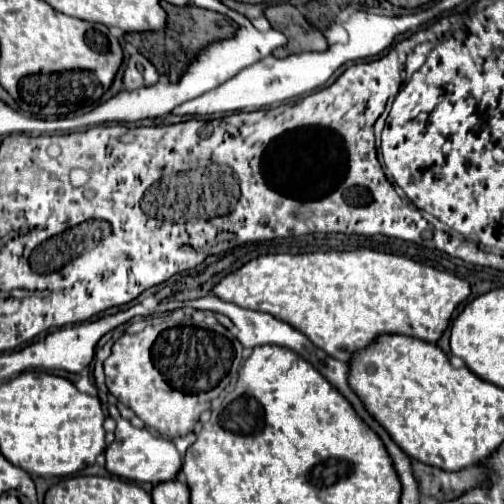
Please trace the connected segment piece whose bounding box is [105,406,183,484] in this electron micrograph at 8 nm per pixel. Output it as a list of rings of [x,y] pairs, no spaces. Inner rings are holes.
[[[109,406],[109,414],[115,418],[117,428],[115,428],[115,440],[111,446],[107,446],[105,450],[105,460],[107,460],[107,470],[111,474],[117,474],[121,478],[127,480],[135,480],[135,482],[151,482],[151,484],[159,484],[159,482],[167,482],[173,480],[177,476],[177,472],[181,470],[183,458],[177,452],[175,444],[171,440],[165,438],[155,438],[151,436],[145,428],[135,428],[127,418],[123,418],[117,410],[117,406]]]

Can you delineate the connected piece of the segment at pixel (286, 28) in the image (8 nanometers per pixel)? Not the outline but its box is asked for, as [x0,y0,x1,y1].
[265,4,327,58]

